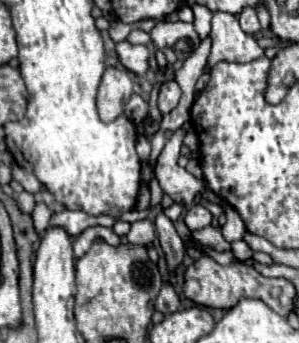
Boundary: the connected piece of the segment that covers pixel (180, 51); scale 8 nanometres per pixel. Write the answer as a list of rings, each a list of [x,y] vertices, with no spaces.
[[[158,22],[150,30],[150,38],[154,48],[164,52],[170,64],[176,60],[186,60],[200,46],[200,36],[196,34],[194,24],[186,22]]]

